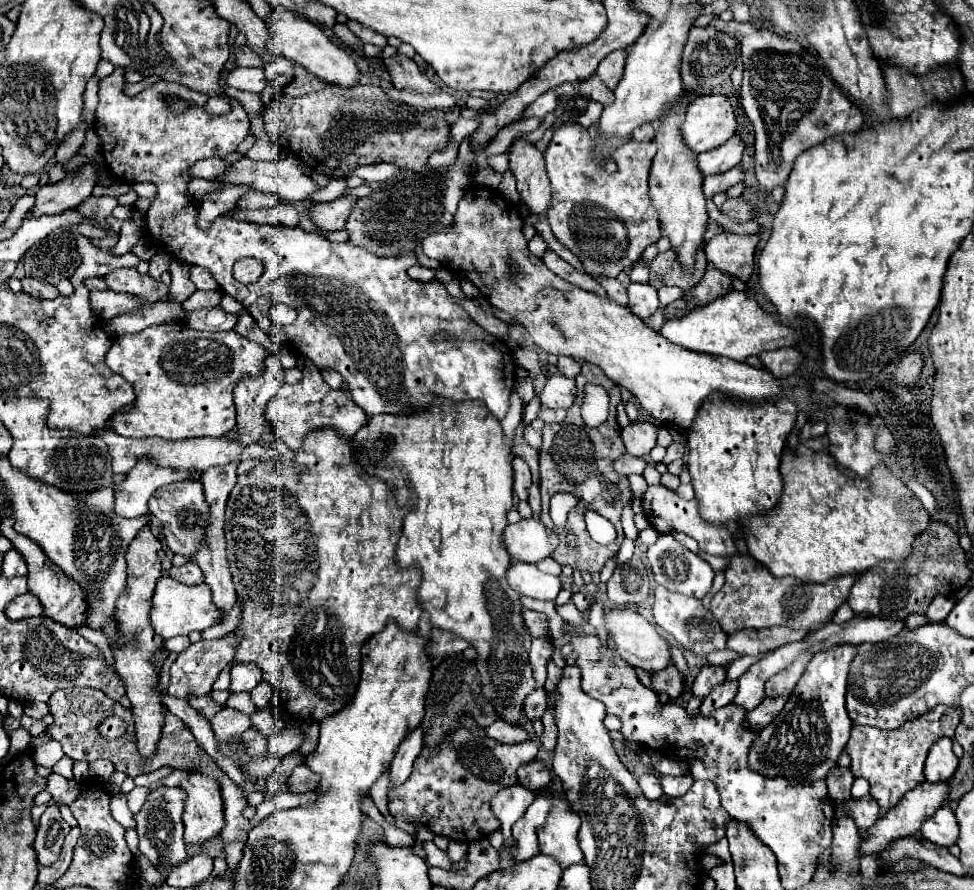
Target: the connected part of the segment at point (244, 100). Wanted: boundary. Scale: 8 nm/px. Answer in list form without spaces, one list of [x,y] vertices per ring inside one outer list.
[[[223,70],[220,76],[220,84],[224,89],[224,92],[237,99],[243,105],[249,119],[251,120],[256,113],[260,112],[263,108],[263,103],[261,102],[260,95],[250,92],[239,91],[233,87],[230,87],[226,82],[225,78],[227,77],[228,72]]]

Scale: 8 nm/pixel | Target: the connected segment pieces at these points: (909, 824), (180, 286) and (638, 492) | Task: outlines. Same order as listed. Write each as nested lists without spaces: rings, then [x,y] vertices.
[[[943,782],[939,784],[919,784],[919,788],[913,788],[911,792],[907,792],[907,796],[903,796],[903,800],[891,808],[891,812],[887,812],[887,816],[879,818],[875,826],[867,828],[865,838],[861,838],[861,846],[859,852],[861,856],[877,856],[879,852],[883,852],[891,842],[905,838],[905,836],[917,836],[921,832],[921,824],[925,820],[929,820],[931,816],[935,816],[935,812],[945,806],[949,802],[949,784]]]
[[[177,258],[171,260],[169,264],[169,272],[171,272],[171,286],[169,286],[169,298],[173,302],[183,302],[191,296],[191,292],[195,292],[195,284],[189,280],[189,266]]]
[[[633,474],[633,476],[629,476],[629,484],[631,484],[631,490],[633,490],[633,496],[635,498],[643,498],[643,494],[647,490],[645,478],[639,476],[639,474]]]

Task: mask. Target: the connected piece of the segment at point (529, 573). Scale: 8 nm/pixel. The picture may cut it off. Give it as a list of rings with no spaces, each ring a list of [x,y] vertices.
[[[517,562],[511,566],[507,570],[507,580],[517,594],[537,600],[555,600],[561,590],[561,580],[557,576],[543,574],[535,564],[527,562]]]

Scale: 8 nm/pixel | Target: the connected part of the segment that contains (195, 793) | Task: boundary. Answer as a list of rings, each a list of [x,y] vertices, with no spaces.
[[[189,770],[187,780],[179,782],[179,788],[187,794],[183,810],[185,842],[203,844],[217,836],[225,824],[223,798],[217,778],[209,778],[199,770]]]

